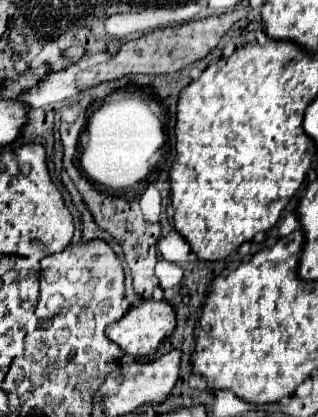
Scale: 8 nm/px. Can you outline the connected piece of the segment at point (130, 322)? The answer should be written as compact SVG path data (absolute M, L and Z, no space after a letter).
M142 300L138 306L132 306L124 318L106 328L106 336L122 348L122 352L132 356L152 354L164 338L168 338L176 328L176 310L166 300Z

